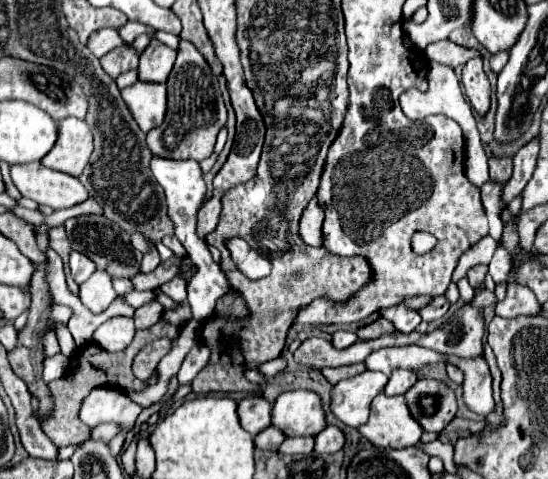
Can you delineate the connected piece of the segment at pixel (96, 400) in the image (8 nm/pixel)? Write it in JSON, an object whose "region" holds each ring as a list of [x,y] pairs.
{"region":[[[96,387],[86,397],[80,411],[80,419],[90,427],[114,421],[120,423],[124,431],[130,431],[140,411],[142,407],[130,401],[122,391],[110,387]]]}

